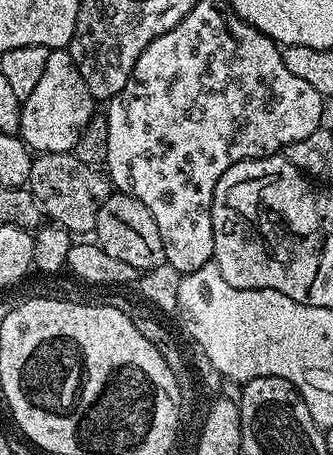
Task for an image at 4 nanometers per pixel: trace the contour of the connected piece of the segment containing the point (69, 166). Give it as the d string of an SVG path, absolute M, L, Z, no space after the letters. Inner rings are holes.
M75 153L36 154L32 160L27 189L36 197L36 204L45 219L76 236L88 236L96 229L98 208L114 193L108 175L99 166L82 164Z

